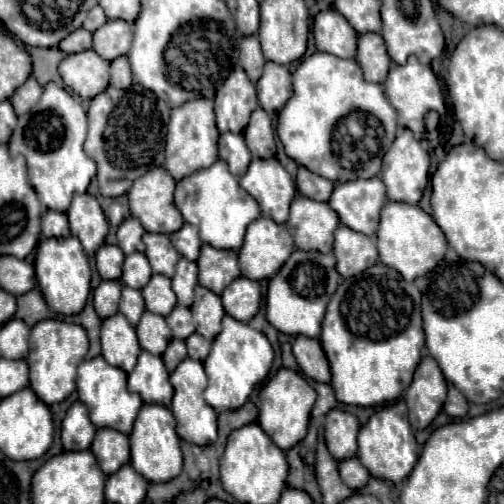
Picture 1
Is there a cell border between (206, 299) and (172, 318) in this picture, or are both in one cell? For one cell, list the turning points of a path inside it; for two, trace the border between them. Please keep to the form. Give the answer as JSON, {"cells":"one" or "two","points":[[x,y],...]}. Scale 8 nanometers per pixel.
{"cells":"two","points":[[189,307],[195,325],[197,325],[196,331]]}

